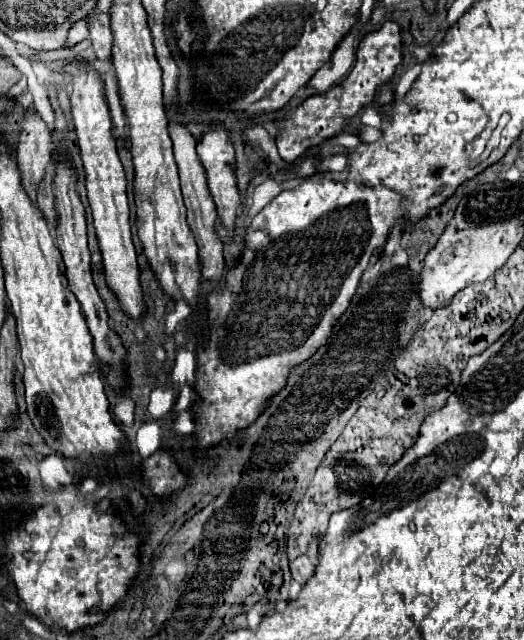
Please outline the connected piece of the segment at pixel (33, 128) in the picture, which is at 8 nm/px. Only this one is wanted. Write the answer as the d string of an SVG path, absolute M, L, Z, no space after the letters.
M26 113L22 133L16 147L16 165L20 171L20 183L36 203L36 191L46 175L46 167L52 161L52 133L36 113Z

